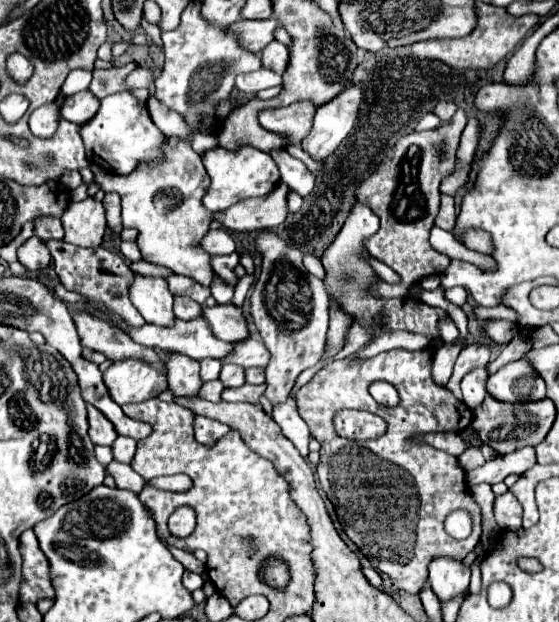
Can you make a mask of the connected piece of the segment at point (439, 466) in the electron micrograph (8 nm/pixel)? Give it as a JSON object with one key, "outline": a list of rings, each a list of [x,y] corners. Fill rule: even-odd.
{"outline":[[[432,347],[422,349],[422,351],[414,351],[414,353],[412,353],[412,351],[404,351],[404,349],[392,349],[392,351],[386,351],[386,353],[380,353],[380,355],[372,357],[372,359],[358,361],[358,363],[354,363],[352,359],[338,359],[338,361],[332,361],[332,363],[328,363],[326,367],[322,367],[322,369],[312,377],[312,381],[306,383],[306,385],[302,385],[302,387],[298,389],[298,393],[296,393],[300,417],[306,421],[306,425],[308,425],[312,437],[318,439],[322,445],[326,445],[326,447],[328,447],[328,453],[332,453],[332,471],[328,471],[328,453],[326,453],[326,447],[320,449],[320,463],[318,463],[318,467],[316,467],[316,473],[318,473],[322,491],[324,491],[326,497],[332,501],[332,505],[334,505],[334,509],[336,509],[336,515],[338,515],[338,519],[340,519],[340,523],[342,523],[346,535],[360,547],[360,551],[362,551],[362,553],[370,559],[370,563],[372,563],[372,533],[374,533],[374,569],[380,571],[380,573],[388,573],[388,577],[392,579],[392,583],[394,583],[398,589],[404,589],[404,591],[414,593],[414,595],[420,593],[420,589],[428,583],[428,573],[426,573],[426,569],[428,569],[428,563],[430,563],[434,557],[448,555],[448,557],[464,559],[464,557],[478,545],[480,535],[482,535],[482,515],[480,515],[480,507],[478,507],[478,503],[472,499],[472,495],[470,495],[470,491],[468,491],[466,475],[464,475],[464,469],[460,467],[458,459],[456,459],[456,457],[450,457],[450,455],[446,455],[446,453],[442,453],[442,451],[428,449],[426,443],[416,443],[416,441],[414,441],[416,435],[426,435],[426,433],[436,433],[436,431],[438,431],[438,433],[440,433],[440,431],[456,431],[456,433],[462,433],[462,431],[472,423],[472,411],[470,411],[462,401],[458,401],[446,387],[434,383],[434,379],[432,379],[432,363],[434,363],[434,349],[432,349]],[[376,379],[384,379],[384,381],[388,381],[390,385],[396,387],[398,397],[400,397],[400,403],[398,403],[396,407],[378,405],[378,403],[370,397],[368,385],[370,385],[372,381],[376,381]],[[340,409],[360,409],[360,411],[370,411],[370,413],[382,417],[382,419],[386,421],[386,425],[388,425],[388,427],[386,427],[386,433],[384,433],[382,437],[378,437],[378,439],[368,439],[368,441],[348,441],[348,439],[344,439],[344,437],[338,437],[338,433],[334,431],[334,415],[336,415]],[[336,479],[342,479],[342,487],[346,487],[346,499],[350,499],[350,501],[344,499],[342,487],[336,487]],[[458,507],[468,509],[468,511],[472,513],[472,521],[474,521],[474,531],[472,531],[470,539],[464,539],[464,541],[458,541],[458,539],[450,537],[450,535],[444,531],[444,519],[446,519],[446,515],[448,515],[452,509],[458,509]],[[350,511],[360,511],[360,515],[366,515],[366,531],[372,531],[372,533],[360,533],[360,515],[350,515]]]}

